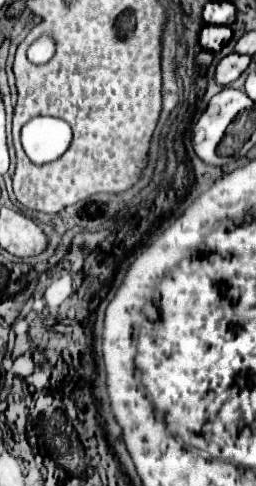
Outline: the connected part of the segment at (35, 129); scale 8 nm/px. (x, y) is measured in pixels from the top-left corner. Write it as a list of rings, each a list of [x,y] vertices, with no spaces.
[[[35,116],[21,130],[23,150],[37,166],[59,160],[71,144],[71,126],[55,116]]]

